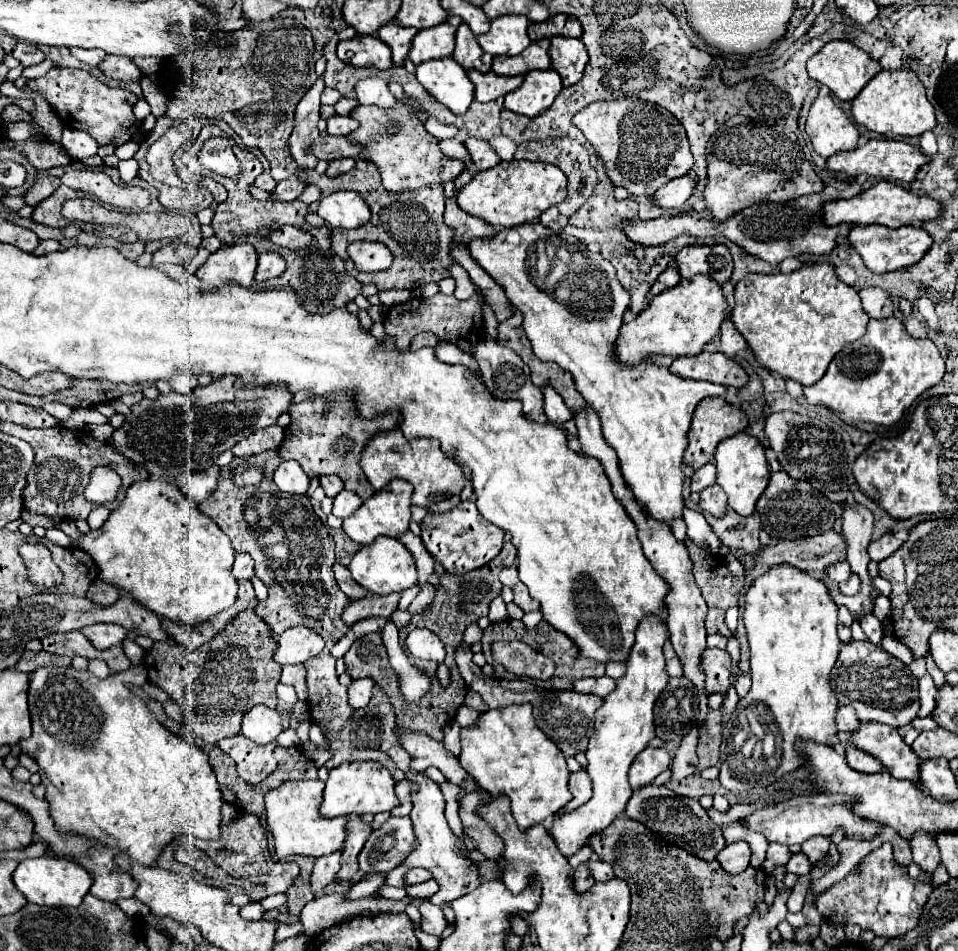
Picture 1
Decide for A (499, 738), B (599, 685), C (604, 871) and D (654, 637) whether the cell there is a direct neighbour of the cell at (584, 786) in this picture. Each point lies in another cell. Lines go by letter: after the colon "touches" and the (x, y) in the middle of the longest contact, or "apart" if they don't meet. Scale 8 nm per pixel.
A: touches (569, 791)
B: apart
C: apart
D: touches (588, 799)

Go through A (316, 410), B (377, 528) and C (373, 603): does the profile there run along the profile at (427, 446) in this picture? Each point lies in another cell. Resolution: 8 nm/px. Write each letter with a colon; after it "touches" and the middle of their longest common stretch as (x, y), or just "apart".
A: touches (363, 450)
B: touches (403, 479)
C: apart

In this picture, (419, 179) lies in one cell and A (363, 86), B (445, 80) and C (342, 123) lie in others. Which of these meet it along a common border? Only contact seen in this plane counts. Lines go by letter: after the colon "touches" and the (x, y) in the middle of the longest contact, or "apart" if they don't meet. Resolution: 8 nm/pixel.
A: touches (383, 108)
B: apart
C: touches (358, 124)

